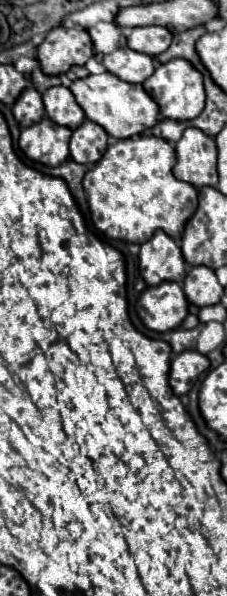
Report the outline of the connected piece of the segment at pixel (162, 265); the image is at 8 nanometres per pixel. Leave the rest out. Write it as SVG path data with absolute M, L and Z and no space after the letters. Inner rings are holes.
M156 231L154 237L140 247L140 273L150 287L162 281L184 281L186 261L176 241L164 231Z

